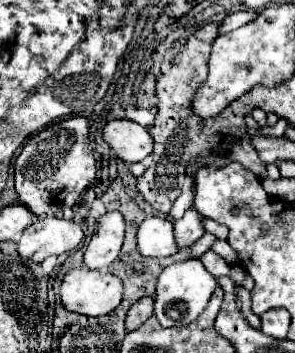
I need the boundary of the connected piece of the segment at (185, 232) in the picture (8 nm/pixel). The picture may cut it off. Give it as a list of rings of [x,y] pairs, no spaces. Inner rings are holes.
[[[196,208],[186,210],[184,218],[174,222],[174,238],[176,238],[178,250],[192,246],[202,234],[204,234],[204,226],[200,222],[200,214],[196,212]]]

